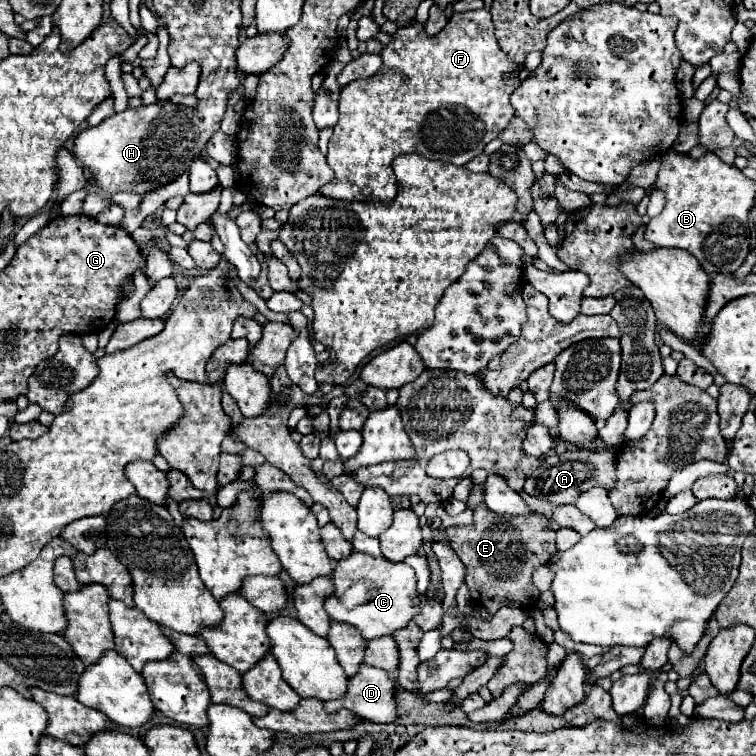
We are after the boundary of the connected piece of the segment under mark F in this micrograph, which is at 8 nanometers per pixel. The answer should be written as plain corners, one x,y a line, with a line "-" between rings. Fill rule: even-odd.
486,9
454,13
448,25
434,37
414,23
398,29
392,41
380,51
382,67
376,75
348,83
340,91
340,121
328,143
328,165
334,167
334,179
320,189
320,195
344,201
382,201
390,203
397,195
392,161
396,155
420,151
428,159
440,159
454,165
466,165
478,157
484,147
504,131
514,117
510,95
520,85
520,67
506,57
494,37
494,25
-
426,117
432,117
432,149
424,137

